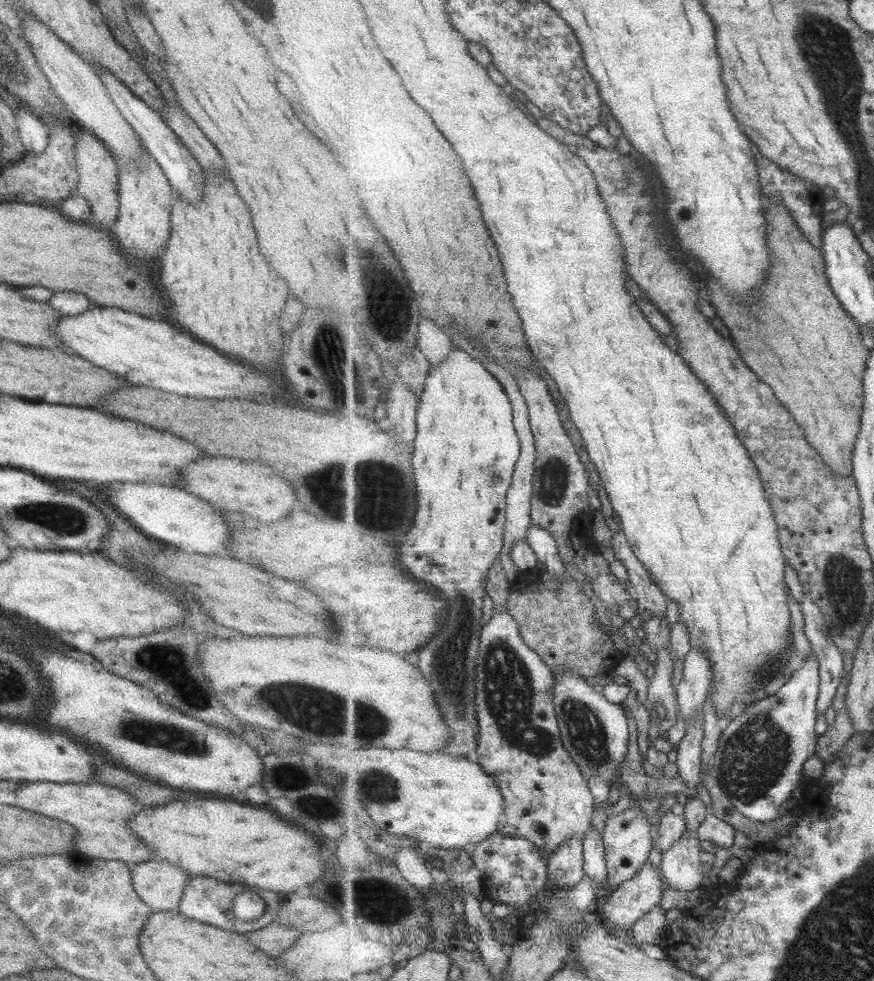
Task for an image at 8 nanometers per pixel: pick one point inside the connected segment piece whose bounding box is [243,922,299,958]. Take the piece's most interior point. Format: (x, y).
(272, 939)

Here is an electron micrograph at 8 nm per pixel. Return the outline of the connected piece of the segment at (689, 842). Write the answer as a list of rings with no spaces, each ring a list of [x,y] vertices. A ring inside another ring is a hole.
[[[698,831],[688,832],[669,851],[662,853],[661,870],[666,885],[673,890],[702,888],[708,858],[699,844]]]

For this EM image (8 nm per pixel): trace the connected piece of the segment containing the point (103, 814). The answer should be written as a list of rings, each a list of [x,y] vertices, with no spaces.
[[[33,782],[25,783],[17,788],[14,786],[13,794],[16,796],[15,807],[30,810],[31,812],[41,813],[47,818],[53,818],[65,822],[74,828],[74,839],[72,844],[75,846],[75,852],[88,858],[103,860],[121,860],[121,862],[145,862],[154,860],[154,856],[147,851],[147,846],[143,841],[136,838],[126,827],[126,820],[130,819],[129,814],[137,814],[139,806],[136,800],[126,792],[123,792],[110,785],[101,785],[100,783],[87,784],[57,784],[55,782]]]

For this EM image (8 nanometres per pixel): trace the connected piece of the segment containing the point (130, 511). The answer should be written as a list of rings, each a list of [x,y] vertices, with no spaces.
[[[121,484],[119,488],[105,488],[107,502],[143,534],[171,546],[189,544],[199,554],[223,554],[227,544],[227,526],[211,504],[187,494],[181,488],[167,488],[161,484]]]

